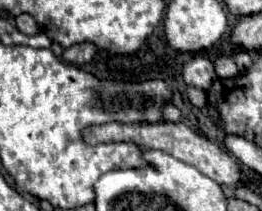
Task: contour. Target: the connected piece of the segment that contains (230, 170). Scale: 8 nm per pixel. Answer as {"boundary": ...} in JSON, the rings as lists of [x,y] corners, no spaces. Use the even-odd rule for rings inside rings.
{"boundary":[[[159,121],[159,123],[103,123],[103,125],[89,125],[83,133],[83,141],[97,145],[97,143],[111,143],[111,141],[127,141],[127,143],[135,143],[141,149],[159,149],[165,151],[173,157],[177,157],[179,161],[185,161],[189,165],[193,165],[195,169],[199,169],[203,175],[211,177],[217,183],[225,183],[231,189],[235,189],[235,185],[239,181],[245,181],[245,177],[239,171],[237,161],[227,153],[225,147],[219,147],[217,143],[197,135],[193,129],[189,129],[185,123],[171,123],[171,121]]]}

